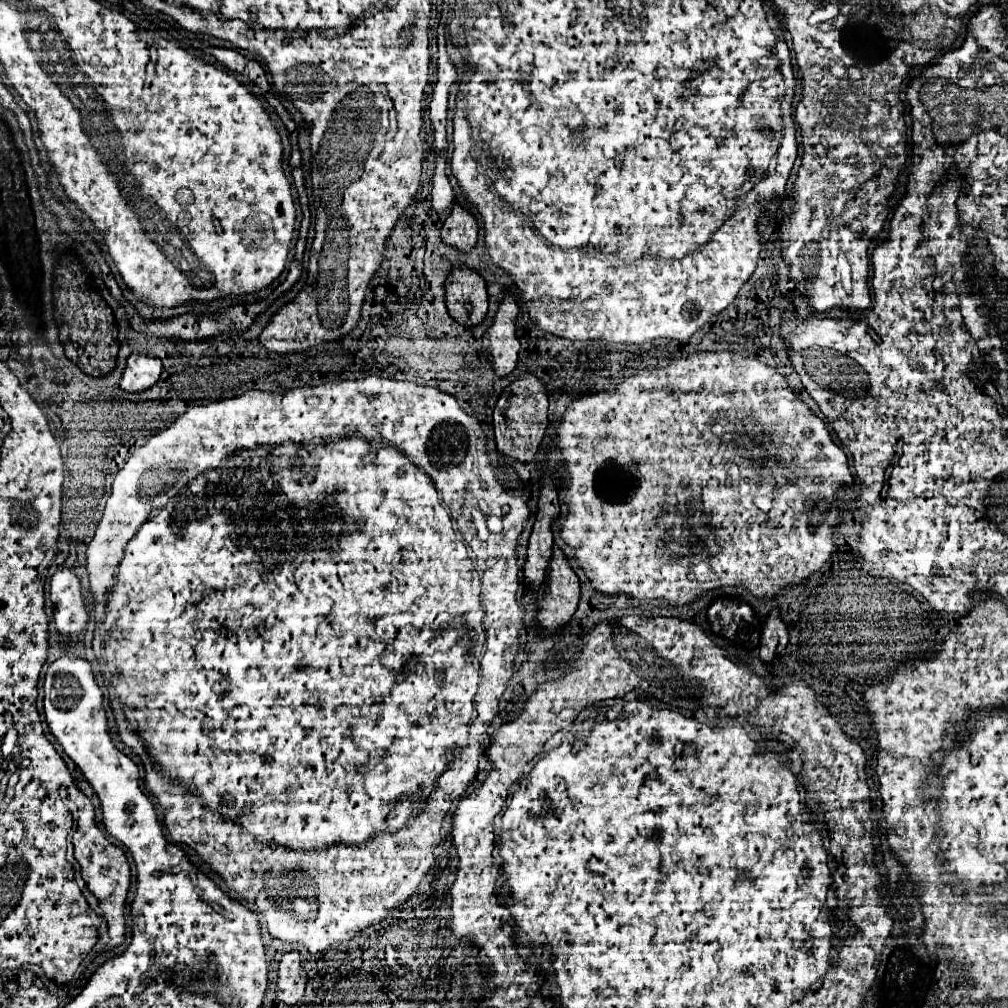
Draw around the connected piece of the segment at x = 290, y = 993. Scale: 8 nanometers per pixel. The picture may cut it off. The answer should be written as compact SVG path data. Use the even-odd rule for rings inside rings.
M289 951L283 955L279 963L279 979L277 979L277 999L287 1005L299 1003L305 993L307 973L301 963L299 951Z

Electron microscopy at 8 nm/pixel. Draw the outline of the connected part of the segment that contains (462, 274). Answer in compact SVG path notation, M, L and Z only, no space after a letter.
M453 267L445 281L447 309L465 327L483 321L487 313L487 283L471 267Z

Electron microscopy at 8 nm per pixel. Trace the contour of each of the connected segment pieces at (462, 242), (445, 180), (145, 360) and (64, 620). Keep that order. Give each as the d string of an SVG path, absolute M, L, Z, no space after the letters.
M453 203L451 213L441 229L441 239L447 245L453 245L461 251L469 251L475 247L479 235L479 225L475 215L471 215L465 207L459 203Z
M437 157L437 169L432 179L433 191L431 191L431 201L433 201L433 209L437 213L445 211L451 207L453 199L455 199L455 193L453 193L453 187L449 183L449 177L445 172L447 167L445 157Z
M131 353L127 357L127 365L123 371L123 379L119 383L125 391L143 391L157 383L161 375L161 359L149 357L145 353Z
M63 567L51 577L53 625L64 636L79 636L89 621L89 603L85 601L81 581L77 575Z

